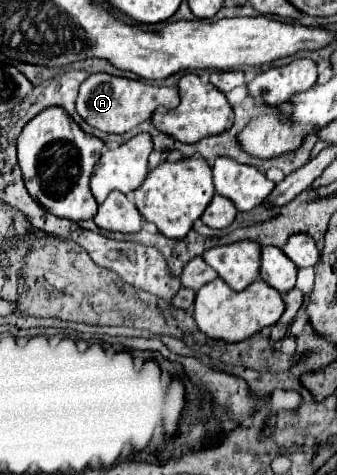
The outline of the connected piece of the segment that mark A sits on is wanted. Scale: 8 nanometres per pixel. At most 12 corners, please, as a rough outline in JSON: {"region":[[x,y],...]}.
{"region":[[90,74],[76,112],[124,134],[158,106],[176,108],[176,88]]}

